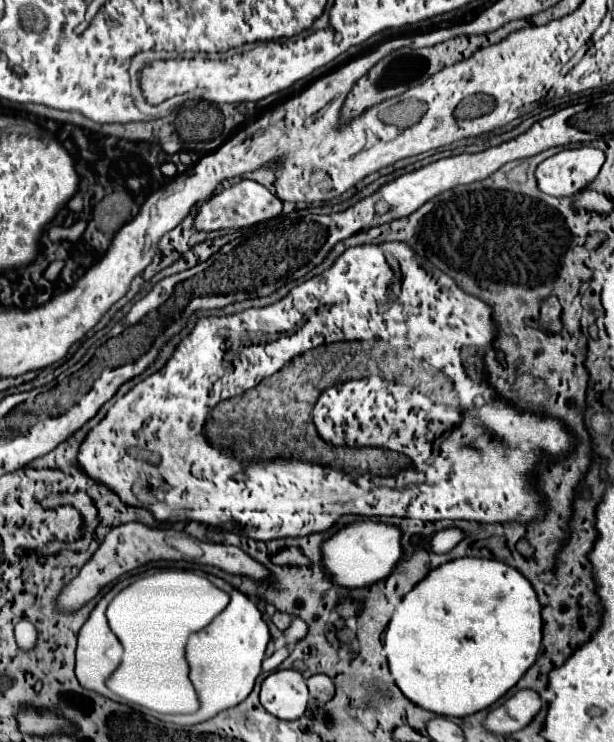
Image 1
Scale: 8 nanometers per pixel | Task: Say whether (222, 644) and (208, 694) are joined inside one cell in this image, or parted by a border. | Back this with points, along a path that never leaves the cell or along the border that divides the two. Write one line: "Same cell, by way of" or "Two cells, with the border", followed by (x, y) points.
Same cell, by way of (226, 669)

